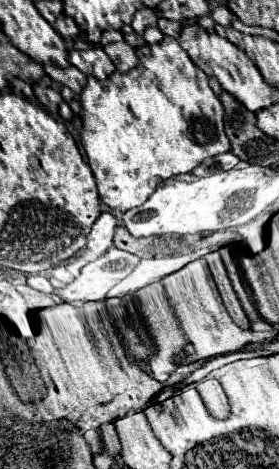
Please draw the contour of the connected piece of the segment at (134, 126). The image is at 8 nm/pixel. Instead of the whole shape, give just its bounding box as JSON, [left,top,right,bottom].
[81,37,229,211]

